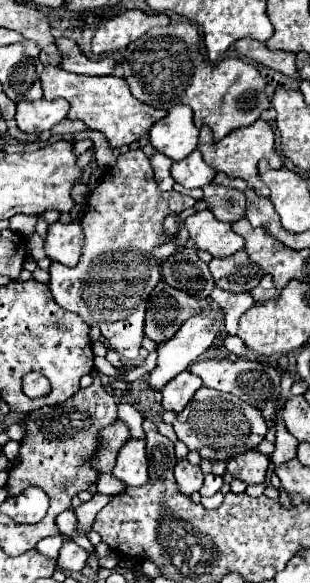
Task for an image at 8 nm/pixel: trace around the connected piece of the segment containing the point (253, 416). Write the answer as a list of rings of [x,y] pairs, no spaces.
[[[200,387],[192,397],[192,403],[188,403],[188,407],[176,415],[174,431],[178,439],[188,445],[188,449],[196,449],[204,459],[228,461],[230,457],[256,449],[266,437],[268,423],[262,413],[256,411],[256,407],[244,403],[242,399],[230,393],[218,393],[208,387]]]

